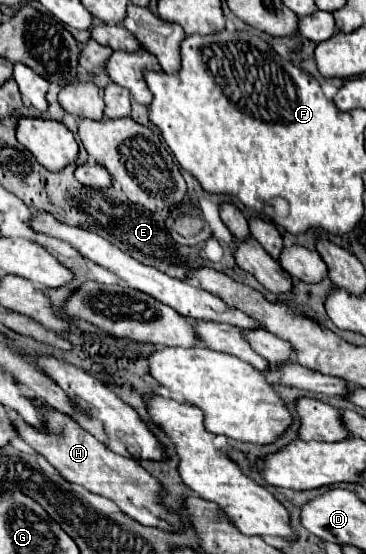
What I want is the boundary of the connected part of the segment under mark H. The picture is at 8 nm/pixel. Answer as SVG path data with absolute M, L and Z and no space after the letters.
M36 400L36 408L44 408L44 428L32 428L24 420L16 418L16 432L24 438L38 454L42 454L68 482L80 484L88 492L100 494L112 500L124 514L138 520L144 526L158 526L164 530L180 530L180 516L168 512L160 506L160 482L154 480L134 458L124 458L112 452L106 444L96 440L90 432L86 432L76 420L48 408L40 400Z

